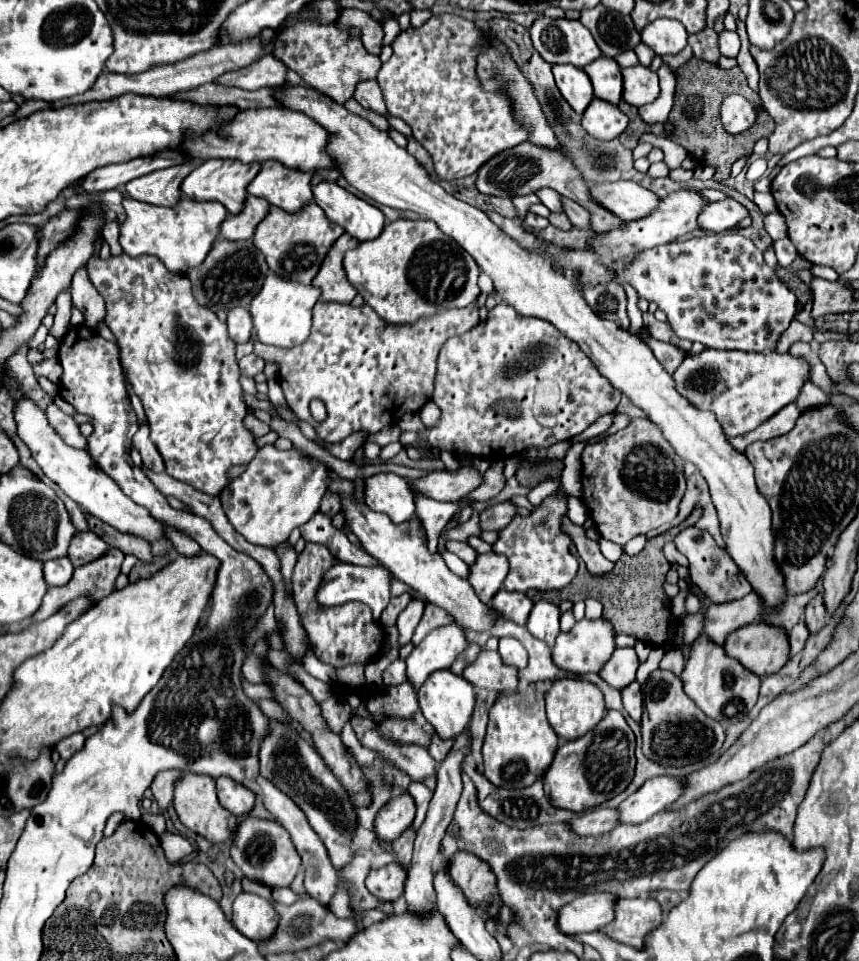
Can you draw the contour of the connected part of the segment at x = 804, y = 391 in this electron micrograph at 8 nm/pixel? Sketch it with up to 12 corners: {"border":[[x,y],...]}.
{"border":[[811,380],[804,383],[796,399],[801,412],[829,403],[828,395]]}

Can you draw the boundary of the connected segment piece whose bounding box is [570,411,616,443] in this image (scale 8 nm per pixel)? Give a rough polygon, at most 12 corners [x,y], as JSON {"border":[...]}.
{"border":[[614,413],[601,416],[570,443],[587,441],[605,433],[612,425]]}

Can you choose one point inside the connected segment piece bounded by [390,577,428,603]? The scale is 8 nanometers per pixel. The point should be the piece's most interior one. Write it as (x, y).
(396, 588)

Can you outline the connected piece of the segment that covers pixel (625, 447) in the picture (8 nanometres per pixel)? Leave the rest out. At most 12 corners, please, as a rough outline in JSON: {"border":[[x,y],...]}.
{"border":[[650,419],[582,451],[582,503],[626,545],[670,523],[684,461]]}

